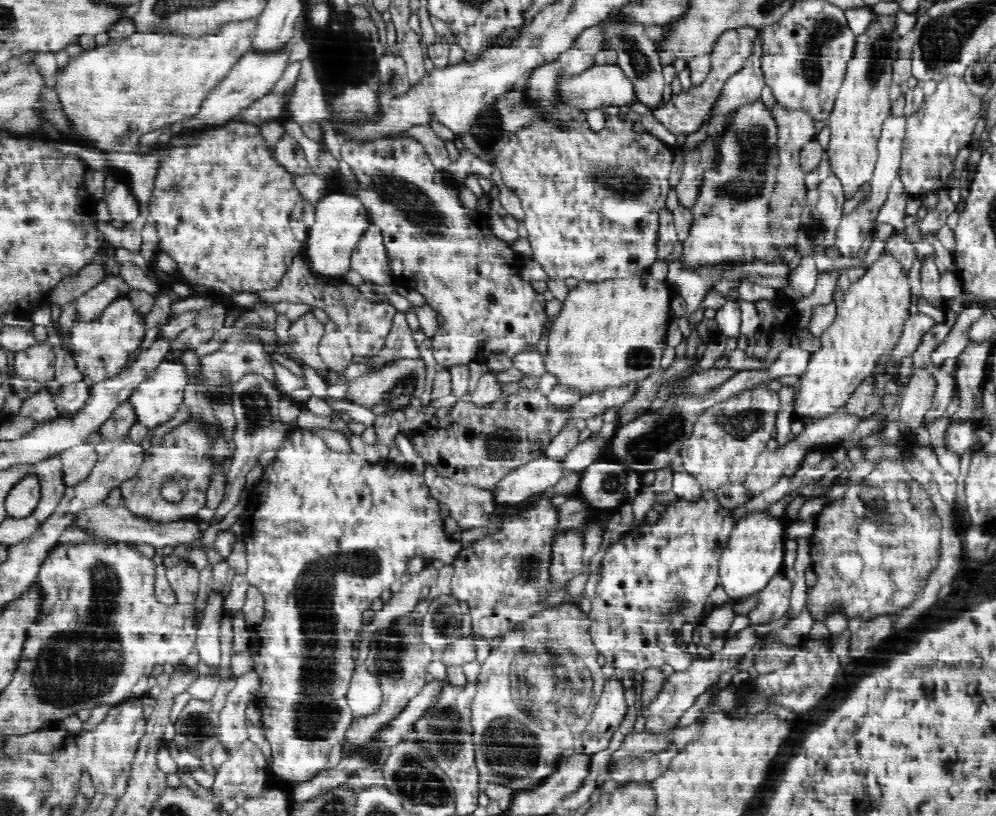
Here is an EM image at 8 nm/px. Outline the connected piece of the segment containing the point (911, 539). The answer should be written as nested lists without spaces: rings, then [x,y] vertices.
[[[901,424],[900,431],[900,454],[896,454],[896,456],[880,456],[880,458],[877,459],[877,463],[872,464],[872,471],[870,474],[868,474],[863,480],[860,480],[858,484],[848,487],[842,498],[832,500],[832,502],[828,501],[827,505],[824,505],[823,509],[816,514],[814,532],[810,538],[810,544],[812,546],[812,564],[809,569],[810,574],[821,579],[821,586],[813,593],[812,600],[810,600],[811,608],[813,608],[814,618],[816,620],[823,621],[823,616],[826,613],[826,606],[828,606],[830,601],[833,601],[834,599],[840,599],[840,601],[845,602],[848,618],[850,615],[872,616],[881,615],[882,613],[894,610],[900,610],[916,598],[915,594],[922,590],[922,588],[919,588],[919,582],[923,581],[924,575],[928,577],[928,574],[930,574],[933,568],[936,567],[936,564],[938,564],[942,550],[943,524],[941,518],[938,516],[938,512],[936,512],[935,504],[930,500],[928,490],[924,488],[924,484],[920,484],[920,482],[914,480],[910,475],[910,472],[908,472],[908,468],[906,468],[908,458],[912,458],[912,454],[914,454],[912,450],[920,446],[920,444],[918,444],[918,438],[916,438],[916,434],[912,434],[911,429],[903,428]]]

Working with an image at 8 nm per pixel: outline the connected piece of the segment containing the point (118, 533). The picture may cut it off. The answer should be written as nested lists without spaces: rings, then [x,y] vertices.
[[[99,505],[90,508],[90,510],[80,512],[76,524],[88,532],[114,538],[114,540],[120,543],[142,542],[151,544],[154,548],[159,547],[164,549],[164,547],[173,548],[178,545],[191,544],[196,542],[196,540],[202,539],[202,532],[204,532],[204,530],[202,530],[202,526],[200,526],[200,521],[201,520],[194,515],[176,519],[175,521],[157,523],[130,514],[124,506],[120,506],[116,508],[116,510],[108,510]]]

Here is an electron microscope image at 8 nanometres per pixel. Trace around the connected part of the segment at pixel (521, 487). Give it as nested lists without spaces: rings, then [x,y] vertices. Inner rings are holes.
[[[544,454],[511,470],[494,488],[498,503],[514,505],[558,484],[568,474],[564,464],[565,458]]]

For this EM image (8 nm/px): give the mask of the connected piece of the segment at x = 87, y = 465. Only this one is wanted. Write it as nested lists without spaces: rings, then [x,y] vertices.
[[[90,442],[76,443],[59,453],[66,475],[66,483],[72,486],[84,480],[98,462],[98,453]]]

